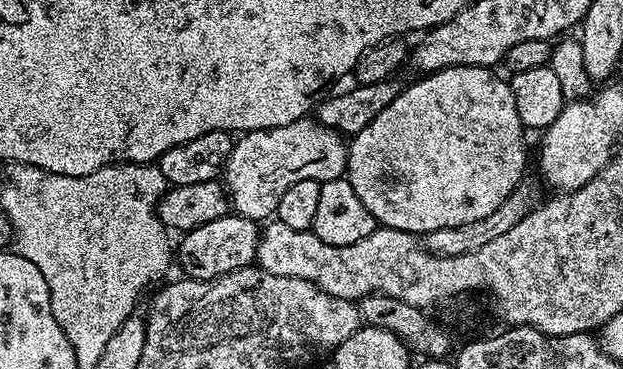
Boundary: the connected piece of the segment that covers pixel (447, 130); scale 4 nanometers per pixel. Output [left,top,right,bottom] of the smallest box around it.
[346,65,528,235]

